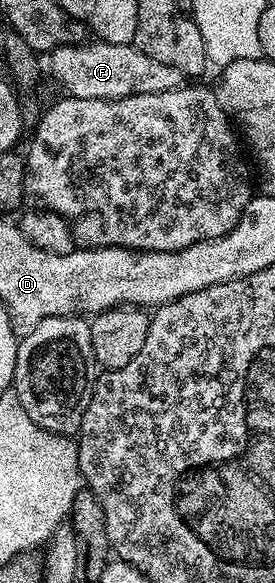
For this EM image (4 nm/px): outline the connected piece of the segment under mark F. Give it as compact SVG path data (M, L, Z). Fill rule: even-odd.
M100 39L79 45L64 45L48 54L49 69L53 77L65 88L64 92L79 99L123 99L144 93L158 93L178 89L183 78L175 67L158 63L148 55L143 55L137 46L112 45Z

